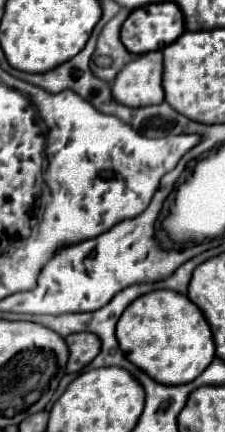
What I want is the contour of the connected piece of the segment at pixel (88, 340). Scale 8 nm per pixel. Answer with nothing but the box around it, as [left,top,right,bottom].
[65,333,101,373]

